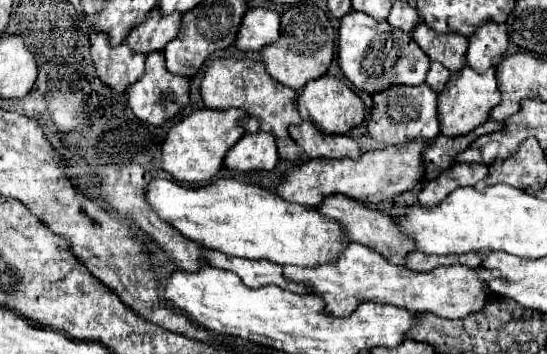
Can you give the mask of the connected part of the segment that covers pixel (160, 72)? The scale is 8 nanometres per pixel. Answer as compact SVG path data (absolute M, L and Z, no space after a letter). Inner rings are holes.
M152 52L146 56L146 74L134 86L128 88L128 106L136 114L138 120L148 122L152 126L160 126L166 120L174 118L190 100L190 80L186 76L174 76L166 70L164 54Z

